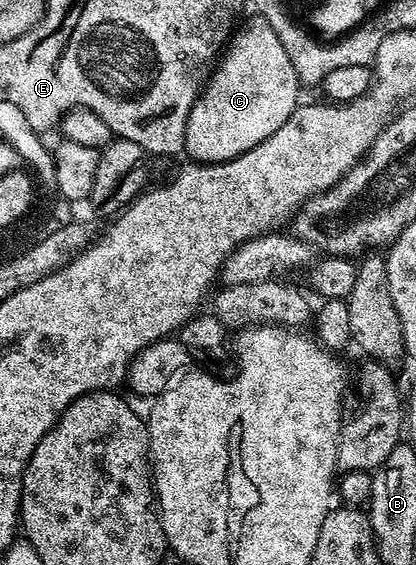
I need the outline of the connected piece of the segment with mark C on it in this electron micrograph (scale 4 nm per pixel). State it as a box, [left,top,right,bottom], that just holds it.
[183,16,301,163]

